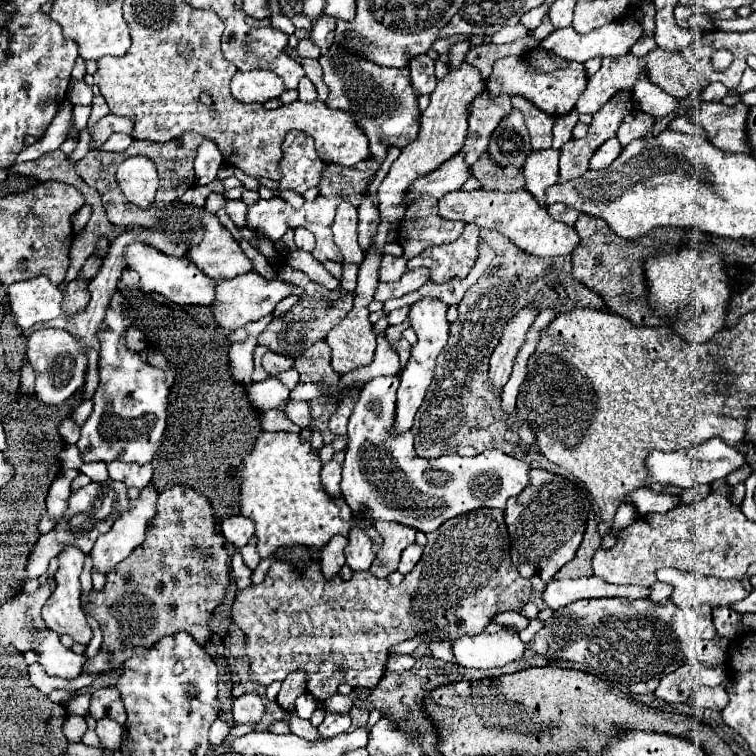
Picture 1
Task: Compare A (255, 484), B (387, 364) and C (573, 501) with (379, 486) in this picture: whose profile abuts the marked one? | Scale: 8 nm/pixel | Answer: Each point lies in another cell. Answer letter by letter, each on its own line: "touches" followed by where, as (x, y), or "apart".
A: touches (346, 504)
B: touches (380, 375)
C: touches (520, 491)

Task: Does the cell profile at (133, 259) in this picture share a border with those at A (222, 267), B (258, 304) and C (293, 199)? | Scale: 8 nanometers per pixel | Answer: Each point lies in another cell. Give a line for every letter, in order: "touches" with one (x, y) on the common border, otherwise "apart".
A: touches (200, 269)
B: touches (215, 294)
C: apart

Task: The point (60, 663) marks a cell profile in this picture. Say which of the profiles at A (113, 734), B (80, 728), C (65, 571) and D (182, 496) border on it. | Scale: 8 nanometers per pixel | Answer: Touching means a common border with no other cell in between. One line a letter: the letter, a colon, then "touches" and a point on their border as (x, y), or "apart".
A: apart
B: apart
C: touches (53, 630)
D: touches (84, 665)

